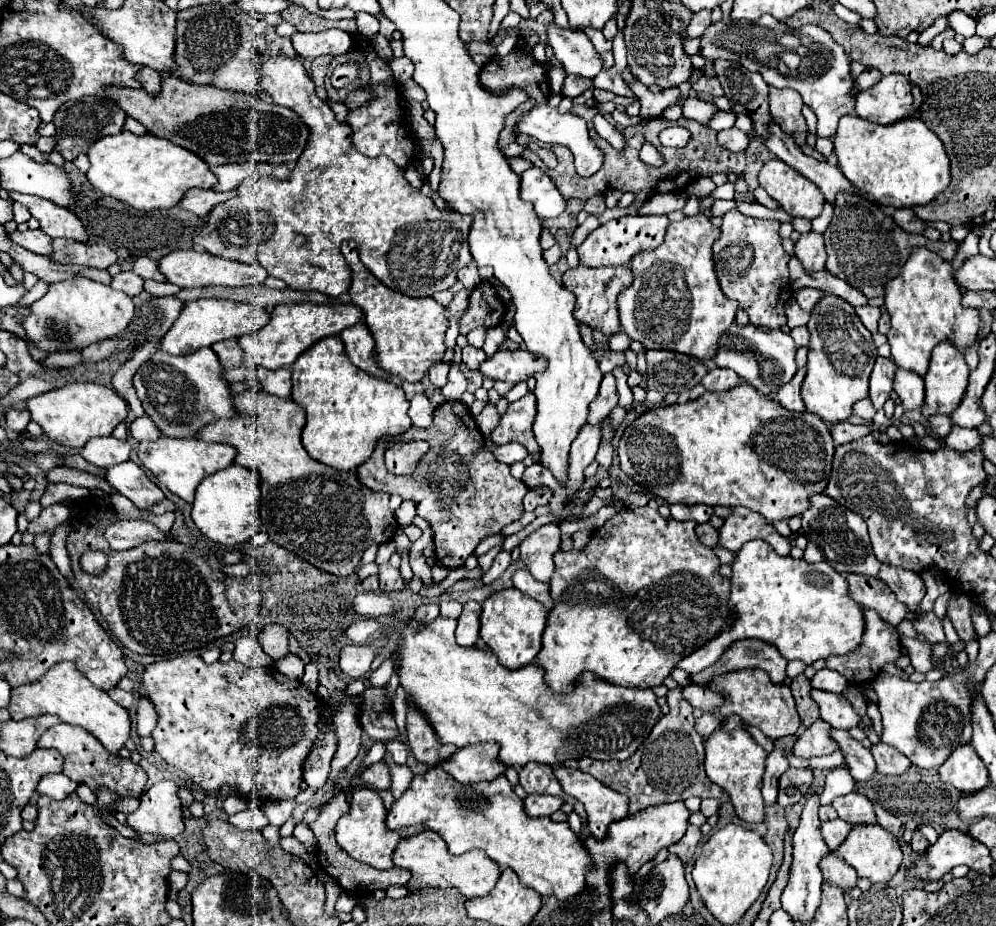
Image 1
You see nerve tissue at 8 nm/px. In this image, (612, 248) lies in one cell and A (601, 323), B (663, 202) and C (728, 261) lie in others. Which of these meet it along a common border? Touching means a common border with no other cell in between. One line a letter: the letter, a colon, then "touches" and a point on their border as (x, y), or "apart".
A: touches (602, 265)
B: touches (652, 215)
C: apart

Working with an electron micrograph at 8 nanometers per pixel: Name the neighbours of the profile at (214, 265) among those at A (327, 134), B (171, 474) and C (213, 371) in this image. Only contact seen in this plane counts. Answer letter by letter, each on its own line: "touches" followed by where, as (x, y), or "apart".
A: touches (233, 259)
B: apart
C: apart

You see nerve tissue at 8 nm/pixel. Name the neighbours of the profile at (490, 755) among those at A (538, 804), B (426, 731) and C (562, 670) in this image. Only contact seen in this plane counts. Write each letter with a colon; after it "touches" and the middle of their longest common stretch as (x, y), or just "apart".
A: apart
B: touches (449, 757)
C: apart

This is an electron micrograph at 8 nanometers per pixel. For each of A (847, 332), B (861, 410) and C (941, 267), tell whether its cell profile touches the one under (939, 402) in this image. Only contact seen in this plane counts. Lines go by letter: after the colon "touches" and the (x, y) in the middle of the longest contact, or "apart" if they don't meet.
A: apart
B: apart
C: touches (936, 346)

